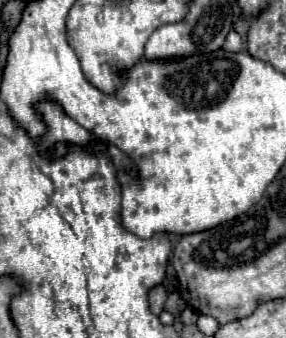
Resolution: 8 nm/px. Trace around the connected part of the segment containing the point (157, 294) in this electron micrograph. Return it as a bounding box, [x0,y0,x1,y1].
[148,286,168,316]

